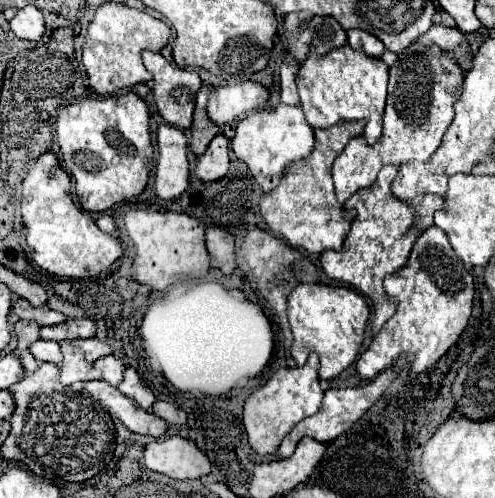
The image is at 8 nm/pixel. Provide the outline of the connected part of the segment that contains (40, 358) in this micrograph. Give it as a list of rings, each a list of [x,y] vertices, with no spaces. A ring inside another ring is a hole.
[[[37,340],[35,344],[31,344],[31,354],[35,356],[37,362],[61,364],[61,360],[63,360],[59,344],[57,342],[47,342],[47,340]]]

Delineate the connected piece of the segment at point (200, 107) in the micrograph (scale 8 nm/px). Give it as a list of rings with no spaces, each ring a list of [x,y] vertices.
[[[201,86],[197,102],[195,102],[195,112],[193,112],[193,124],[191,124],[191,142],[189,148],[193,154],[203,154],[209,146],[209,142],[219,134],[219,126],[209,120],[207,116],[207,98],[209,98],[211,88]]]

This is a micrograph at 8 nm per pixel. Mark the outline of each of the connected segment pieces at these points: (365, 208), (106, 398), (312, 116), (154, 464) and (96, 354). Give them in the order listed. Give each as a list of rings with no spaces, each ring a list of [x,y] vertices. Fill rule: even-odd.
[[[385,166],[369,190],[359,190],[355,196],[351,196],[343,204],[345,210],[357,214],[351,220],[351,230],[349,230],[349,234],[343,242],[343,248],[339,252],[327,250],[321,254],[321,268],[327,274],[327,278],[337,280],[349,288],[355,288],[367,300],[371,300],[371,304],[373,304],[373,320],[371,320],[373,336],[377,336],[377,332],[381,332],[383,324],[395,314],[395,304],[387,298],[387,294],[383,290],[385,276],[395,274],[397,270],[401,270],[407,264],[417,236],[433,224],[433,214],[437,210],[443,210],[443,198],[429,194],[421,202],[419,222],[413,224],[413,208],[407,206],[405,202],[399,202],[389,190],[395,176],[397,176],[397,168]]]
[[[103,380],[87,382],[85,394],[99,400],[107,408],[107,412],[117,416],[131,432],[149,434],[149,436],[159,438],[167,430],[167,424],[161,418],[157,418],[155,414],[151,414],[147,410],[141,410],[131,398],[123,396],[115,386],[111,386]]]
[[[349,48],[331,50],[327,56],[309,56],[299,70],[297,88],[301,96],[301,108],[311,128],[331,128],[339,120],[367,120],[363,138],[371,146],[381,138],[381,120],[387,98],[389,68],[383,60],[363,56],[363,52]]]
[[[181,436],[159,438],[147,444],[143,464],[149,470],[161,472],[173,480],[201,478],[211,472],[207,456],[195,446],[195,442]]]
[[[87,338],[87,340],[69,340],[69,342],[75,344],[75,346],[79,346],[79,348],[85,352],[87,362],[91,362],[91,364],[93,364],[97,358],[107,356],[107,354],[113,352],[111,346],[107,346],[105,342],[101,342],[101,340],[97,340],[97,338]]]

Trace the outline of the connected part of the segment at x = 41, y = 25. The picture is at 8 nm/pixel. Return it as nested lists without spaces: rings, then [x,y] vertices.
[[[25,6],[21,8],[13,20],[9,22],[11,32],[15,36],[19,36],[21,40],[39,40],[45,32],[45,20],[43,14],[35,8],[35,6]]]

